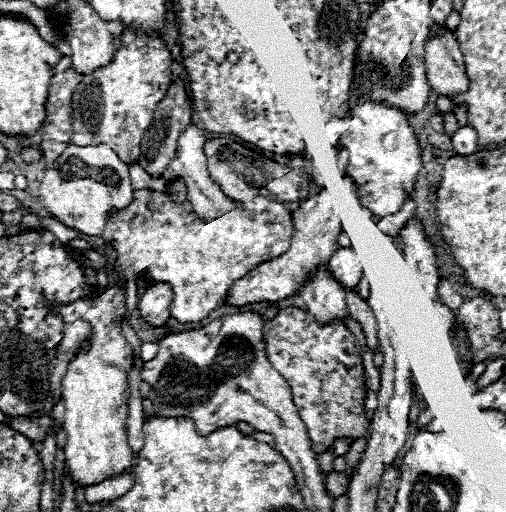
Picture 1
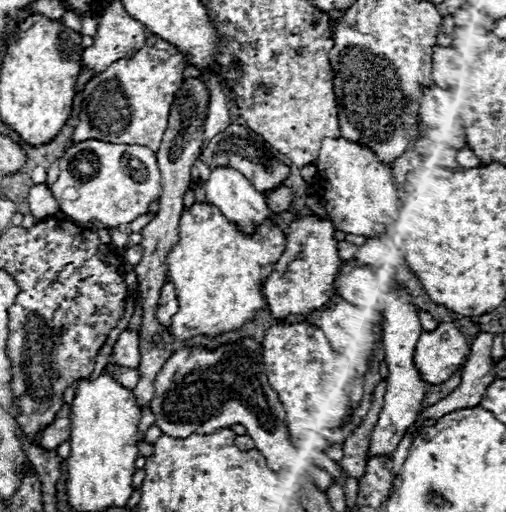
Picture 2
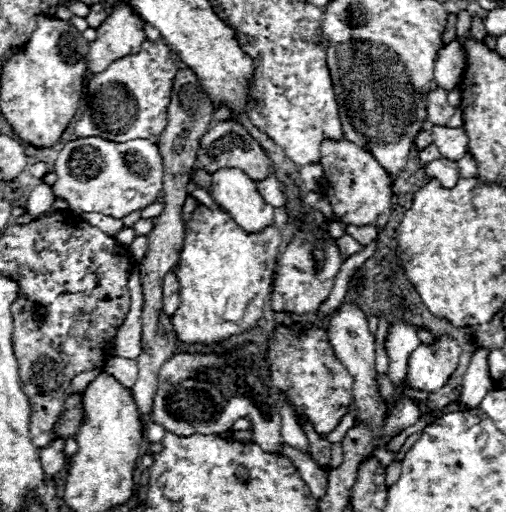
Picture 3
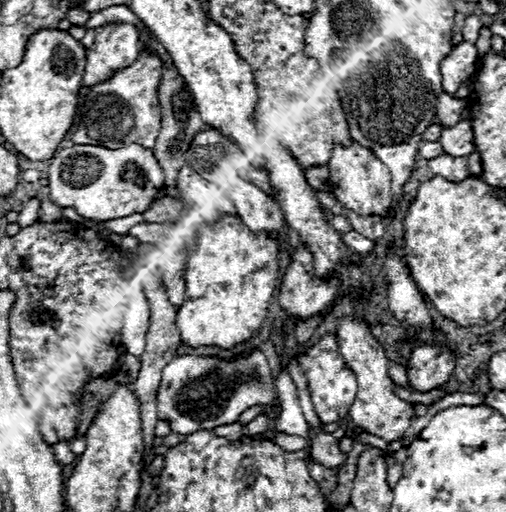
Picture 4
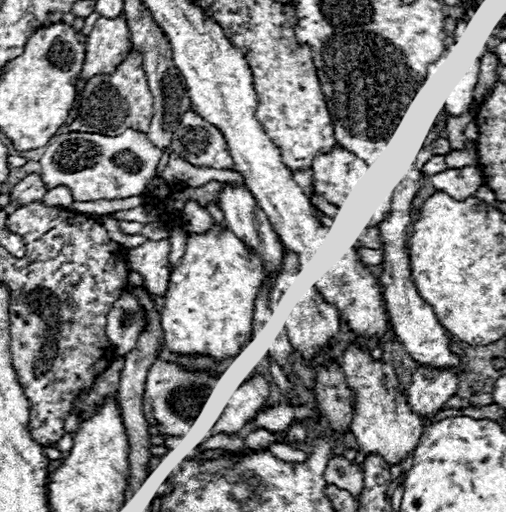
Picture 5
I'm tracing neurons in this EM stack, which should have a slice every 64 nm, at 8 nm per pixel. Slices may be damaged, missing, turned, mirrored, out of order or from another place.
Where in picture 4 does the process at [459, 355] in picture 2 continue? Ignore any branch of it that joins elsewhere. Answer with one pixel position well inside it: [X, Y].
[429, 367]

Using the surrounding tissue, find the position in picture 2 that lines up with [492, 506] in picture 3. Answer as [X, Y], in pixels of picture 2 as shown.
[494, 500]

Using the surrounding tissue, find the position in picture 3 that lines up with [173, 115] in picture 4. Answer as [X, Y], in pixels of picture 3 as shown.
[178, 110]

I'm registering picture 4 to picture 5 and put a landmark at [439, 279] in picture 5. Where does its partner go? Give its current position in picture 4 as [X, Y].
[431, 263]

